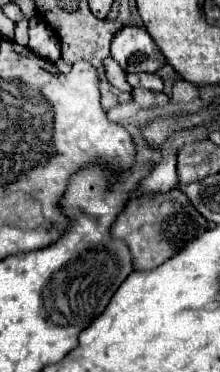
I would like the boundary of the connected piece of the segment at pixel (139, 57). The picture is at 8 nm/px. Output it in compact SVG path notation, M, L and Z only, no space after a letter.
M124 26L112 40L112 58L124 72L158 72L166 58L152 40L152 36L140 26Z

